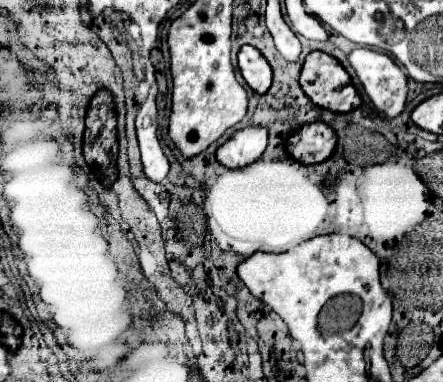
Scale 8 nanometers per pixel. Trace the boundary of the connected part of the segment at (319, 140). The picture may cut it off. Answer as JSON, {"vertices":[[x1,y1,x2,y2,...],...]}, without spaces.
{"vertices":[[310,123,288,139,288,153,306,165,326,161,336,149,336,131,326,123]]}

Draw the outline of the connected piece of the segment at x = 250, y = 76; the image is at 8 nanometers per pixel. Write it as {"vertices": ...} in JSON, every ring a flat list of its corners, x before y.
{"vertices":[[244,45,240,49,238,67,240,67,240,73,242,73,244,81,256,93,262,95,264,91,268,91,268,87,272,83,272,69,270,69,268,61,264,59,264,55,260,55,260,51,256,51,256,47]]}

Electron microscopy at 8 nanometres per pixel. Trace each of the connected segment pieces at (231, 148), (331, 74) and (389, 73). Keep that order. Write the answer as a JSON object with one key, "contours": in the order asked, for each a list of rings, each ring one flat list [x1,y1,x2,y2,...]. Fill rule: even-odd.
{"contours":[[[248,127,236,131,224,145,218,147,216,159,228,169,240,169,254,163,266,149,268,133,264,127]],[[312,51,302,67,300,85,304,93,322,109,348,113,360,107,360,95,342,63,322,51]],[[368,47,354,49,348,55,348,61,374,107,388,117,400,115,408,95,408,77,404,71,386,53]]]}

